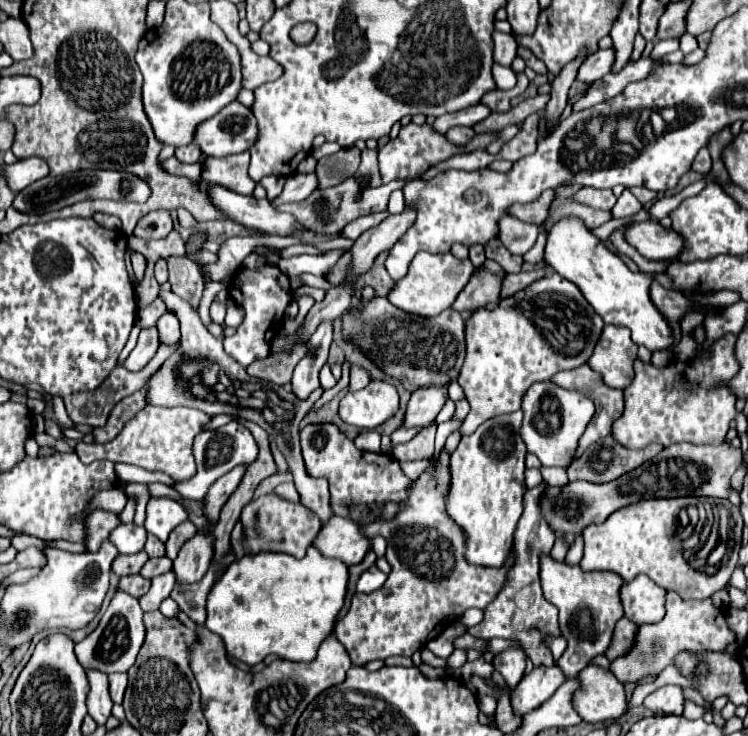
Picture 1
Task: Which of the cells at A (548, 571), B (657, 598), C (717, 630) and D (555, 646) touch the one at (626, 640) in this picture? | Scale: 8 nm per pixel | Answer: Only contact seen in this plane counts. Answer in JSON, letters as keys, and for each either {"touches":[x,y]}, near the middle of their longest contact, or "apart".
{"A":{"touches":[612,634]},"B":{"touches":[631,621]},"C":{"touches":[631,649]},"D":"apart"}

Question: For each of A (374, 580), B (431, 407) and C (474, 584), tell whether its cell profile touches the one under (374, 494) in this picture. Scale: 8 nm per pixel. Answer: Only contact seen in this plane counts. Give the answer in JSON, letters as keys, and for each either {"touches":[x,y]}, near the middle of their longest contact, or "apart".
{"A":"apart","B":"apart","C":{"touches":[395,501]}}

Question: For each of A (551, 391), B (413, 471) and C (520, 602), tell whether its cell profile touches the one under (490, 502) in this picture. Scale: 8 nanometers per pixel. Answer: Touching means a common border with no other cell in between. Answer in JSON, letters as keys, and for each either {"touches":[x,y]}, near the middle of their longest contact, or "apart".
{"A":{"touches":[520,430]},"B":"apart","C":{"touches":[519,519]}}

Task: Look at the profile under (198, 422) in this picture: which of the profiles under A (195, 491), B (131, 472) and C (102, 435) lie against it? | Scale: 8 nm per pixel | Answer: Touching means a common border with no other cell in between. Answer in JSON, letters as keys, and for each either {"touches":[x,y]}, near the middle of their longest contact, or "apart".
{"A":{"touches":[194,458]},"B":{"touches":[146,469]},"C":{"touches":[123,427]}}

